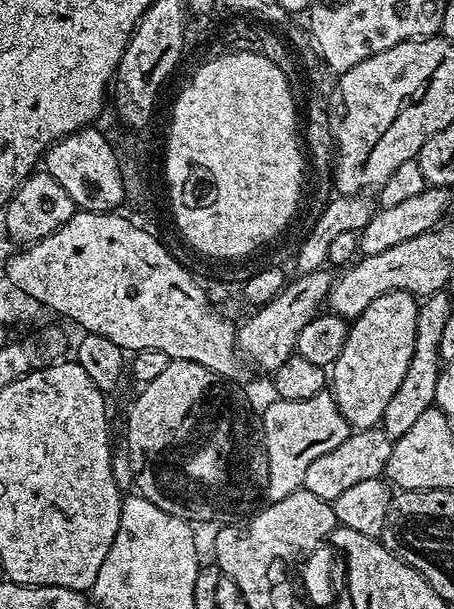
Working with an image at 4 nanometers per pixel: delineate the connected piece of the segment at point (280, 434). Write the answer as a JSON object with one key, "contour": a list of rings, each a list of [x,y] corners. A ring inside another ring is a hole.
{"contour":[[[328,392],[310,396],[310,400],[272,400],[262,410],[262,425],[264,447],[268,453],[268,502],[277,502],[301,489],[310,463],[330,452],[330,448],[338,448],[350,433],[348,421]]]}

